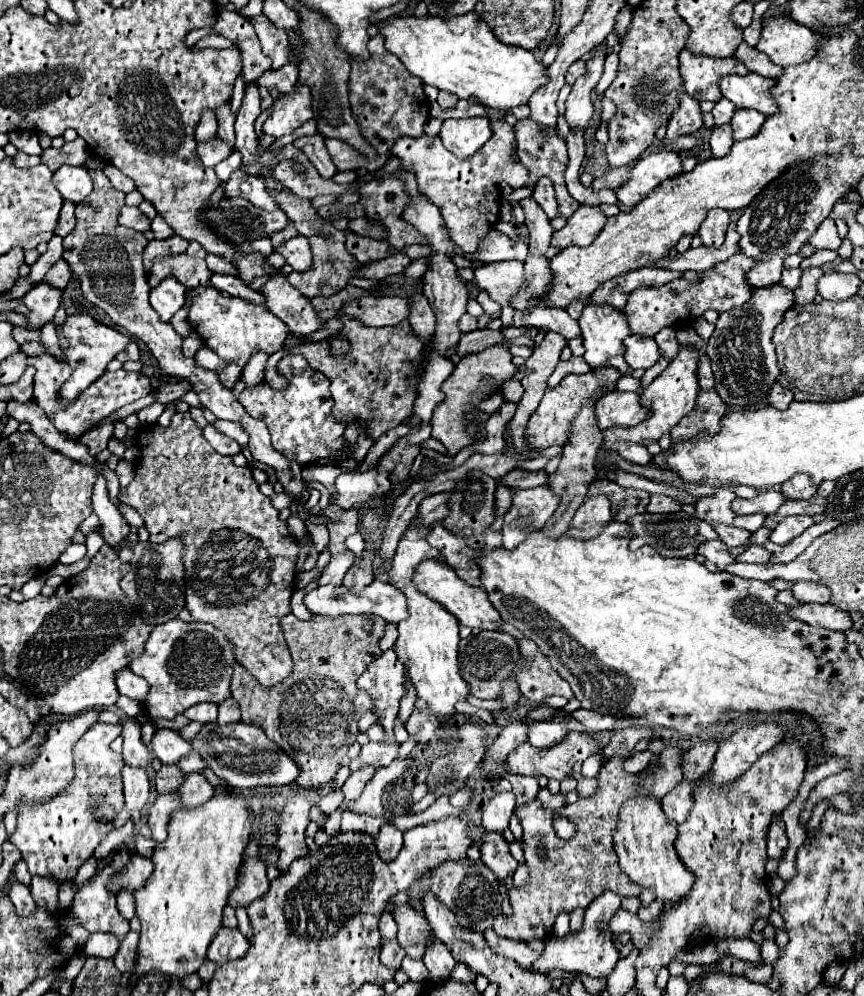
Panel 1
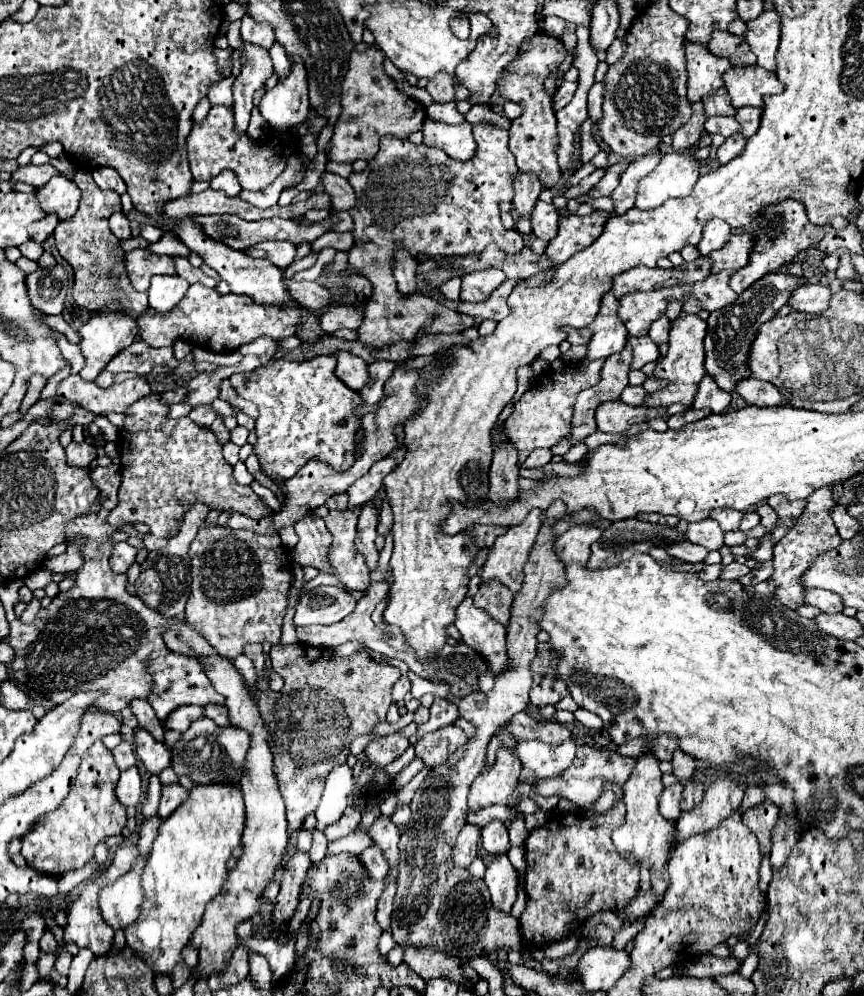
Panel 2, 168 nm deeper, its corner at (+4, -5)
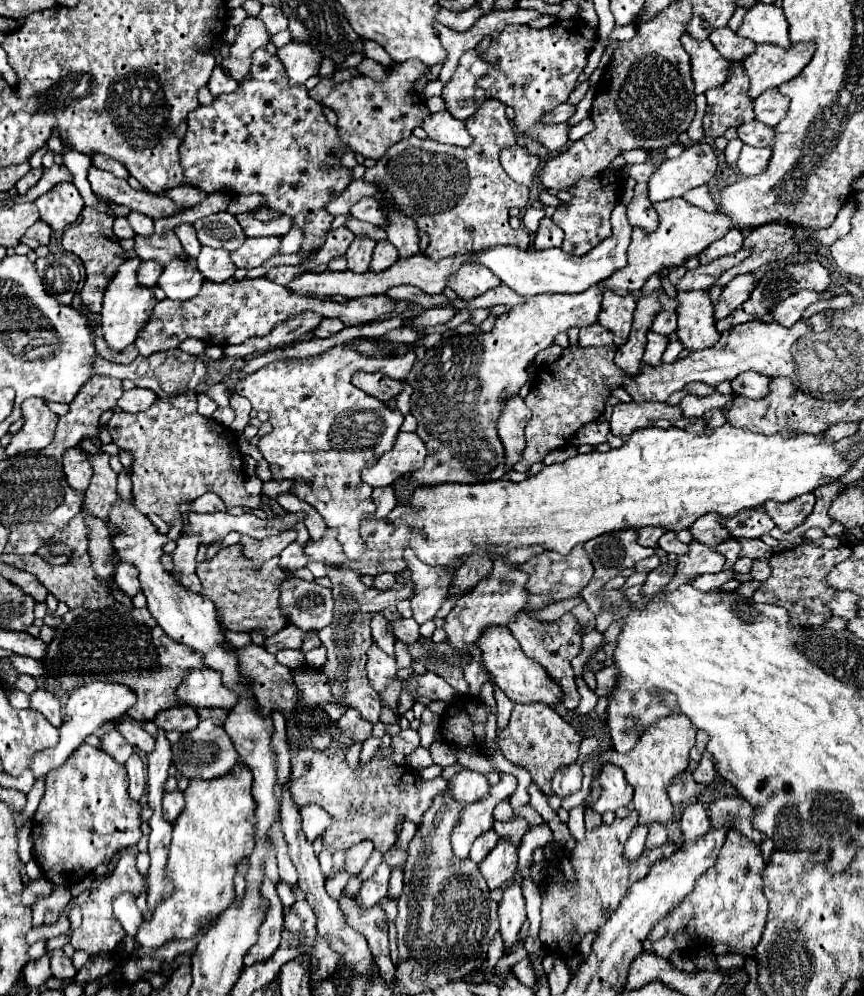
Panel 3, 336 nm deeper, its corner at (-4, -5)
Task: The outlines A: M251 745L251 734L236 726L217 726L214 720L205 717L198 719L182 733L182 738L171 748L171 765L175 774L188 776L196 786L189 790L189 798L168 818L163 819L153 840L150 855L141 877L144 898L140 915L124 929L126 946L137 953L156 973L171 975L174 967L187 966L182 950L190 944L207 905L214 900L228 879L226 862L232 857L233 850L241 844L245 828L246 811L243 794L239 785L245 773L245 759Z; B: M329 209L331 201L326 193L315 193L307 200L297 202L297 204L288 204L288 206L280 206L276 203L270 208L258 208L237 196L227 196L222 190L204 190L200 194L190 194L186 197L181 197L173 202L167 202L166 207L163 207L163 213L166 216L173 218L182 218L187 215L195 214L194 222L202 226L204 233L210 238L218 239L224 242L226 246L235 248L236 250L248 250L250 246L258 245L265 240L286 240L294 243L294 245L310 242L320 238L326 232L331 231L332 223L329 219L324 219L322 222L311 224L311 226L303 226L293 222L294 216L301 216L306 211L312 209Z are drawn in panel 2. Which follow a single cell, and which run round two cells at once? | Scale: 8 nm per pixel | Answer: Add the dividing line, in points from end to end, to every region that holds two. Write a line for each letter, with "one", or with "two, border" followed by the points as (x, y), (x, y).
A: two, border (196, 785), (208, 783), (232, 783), (238, 785)
B: two, border (195, 216), (197, 214), (230, 213), (247, 220), (271, 217), (291, 219)

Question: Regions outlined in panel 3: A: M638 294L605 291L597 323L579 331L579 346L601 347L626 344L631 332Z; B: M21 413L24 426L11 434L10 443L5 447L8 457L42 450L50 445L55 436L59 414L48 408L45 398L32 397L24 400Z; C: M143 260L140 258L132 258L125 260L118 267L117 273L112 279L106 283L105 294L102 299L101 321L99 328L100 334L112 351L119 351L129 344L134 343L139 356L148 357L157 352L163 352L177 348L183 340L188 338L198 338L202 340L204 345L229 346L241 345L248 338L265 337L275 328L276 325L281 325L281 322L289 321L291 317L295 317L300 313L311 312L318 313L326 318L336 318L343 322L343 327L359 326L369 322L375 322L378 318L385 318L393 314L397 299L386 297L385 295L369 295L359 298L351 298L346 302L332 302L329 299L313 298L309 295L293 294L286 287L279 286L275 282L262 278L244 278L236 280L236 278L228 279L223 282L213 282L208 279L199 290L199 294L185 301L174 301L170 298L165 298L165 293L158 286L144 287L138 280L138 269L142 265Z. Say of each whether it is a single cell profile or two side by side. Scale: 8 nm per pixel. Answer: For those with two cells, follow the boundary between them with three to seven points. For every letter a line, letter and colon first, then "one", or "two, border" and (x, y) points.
A: two, border (597, 323), (607, 328), (613, 334), (613, 344)
B: one
C: two, border (164, 297), (153, 307), (134, 342)

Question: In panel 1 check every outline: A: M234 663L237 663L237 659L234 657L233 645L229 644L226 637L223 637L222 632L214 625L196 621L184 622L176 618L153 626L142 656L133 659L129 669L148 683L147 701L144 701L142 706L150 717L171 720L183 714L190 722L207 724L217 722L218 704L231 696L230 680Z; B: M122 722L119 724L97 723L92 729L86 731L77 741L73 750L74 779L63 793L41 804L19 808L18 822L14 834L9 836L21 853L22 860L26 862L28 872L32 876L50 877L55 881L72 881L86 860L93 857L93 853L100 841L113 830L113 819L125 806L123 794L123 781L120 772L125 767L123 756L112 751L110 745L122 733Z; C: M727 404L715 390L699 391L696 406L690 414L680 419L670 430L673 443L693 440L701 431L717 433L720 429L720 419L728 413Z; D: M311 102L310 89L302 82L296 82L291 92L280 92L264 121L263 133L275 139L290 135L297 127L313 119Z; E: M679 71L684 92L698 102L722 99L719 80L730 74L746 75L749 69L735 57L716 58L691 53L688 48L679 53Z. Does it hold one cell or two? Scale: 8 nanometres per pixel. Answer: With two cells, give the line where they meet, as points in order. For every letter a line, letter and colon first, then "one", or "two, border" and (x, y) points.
A: two, border (217, 704), (209, 701), (198, 702), (190, 706), (183, 714)
B: one
C: one
D: one
E: one

